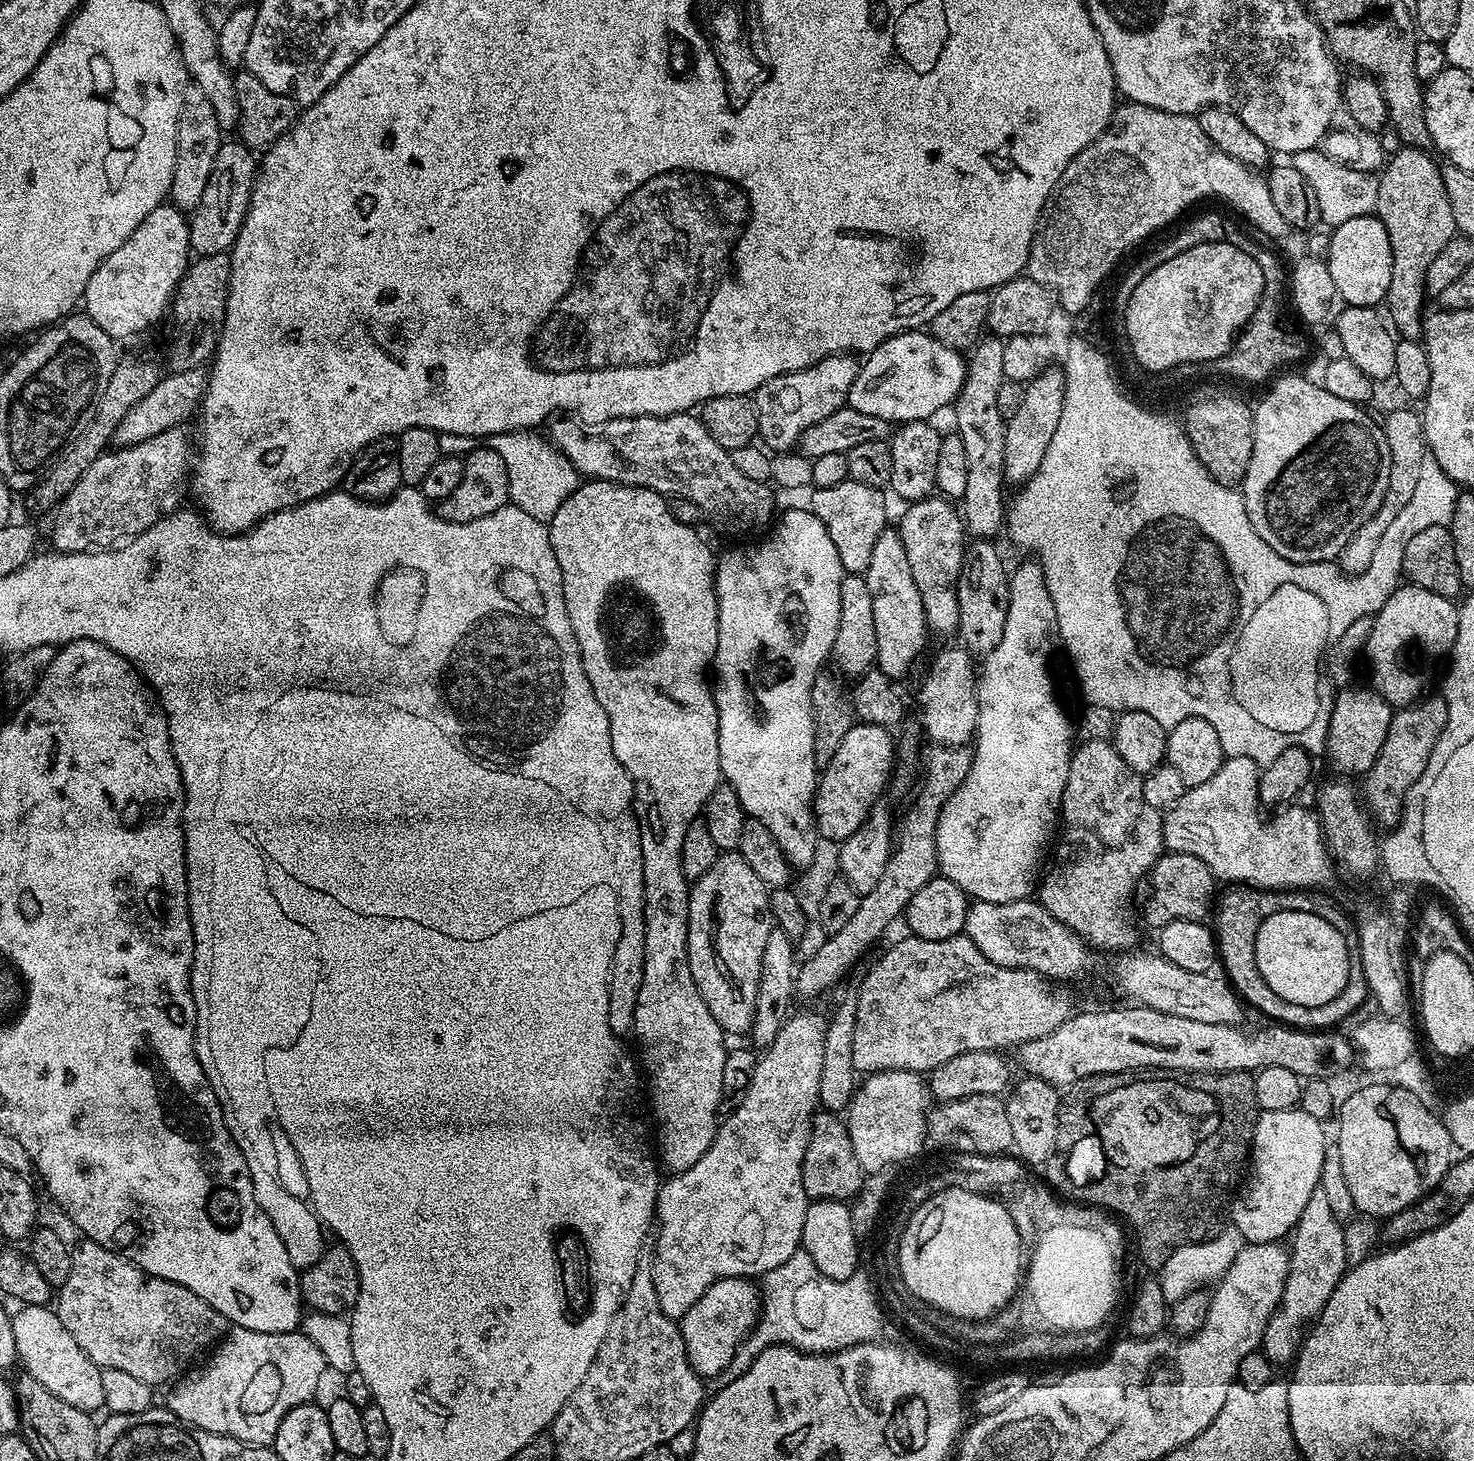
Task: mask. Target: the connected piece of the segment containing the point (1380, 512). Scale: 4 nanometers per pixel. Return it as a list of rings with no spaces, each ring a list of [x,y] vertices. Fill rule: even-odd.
[[[1396,408],[1388,416],[1388,421],[1383,421],[1382,427],[1386,434],[1386,446],[1390,446],[1390,482],[1386,486],[1386,498],[1382,506],[1378,506],[1370,519],[1362,524],[1358,530],[1354,530],[1354,538],[1346,542],[1346,546],[1341,550],[1338,557],[1339,568],[1354,576],[1362,574],[1372,560],[1377,551],[1378,542],[1381,541],[1382,534],[1386,534],[1386,526],[1398,518],[1398,510],[1410,502],[1414,495],[1414,489],[1418,483],[1422,458],[1429,456],[1428,444],[1424,441],[1424,421],[1419,415],[1416,416],[1408,408]]]

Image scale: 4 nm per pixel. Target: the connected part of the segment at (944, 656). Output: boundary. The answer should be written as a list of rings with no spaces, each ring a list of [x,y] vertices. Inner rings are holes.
[[[963,647],[944,648],[932,660],[924,681],[920,684],[920,720],[924,723],[924,732],[932,744],[945,744],[948,748],[967,745],[976,735],[978,722],[978,702],[976,701],[977,669],[972,669],[973,657]]]

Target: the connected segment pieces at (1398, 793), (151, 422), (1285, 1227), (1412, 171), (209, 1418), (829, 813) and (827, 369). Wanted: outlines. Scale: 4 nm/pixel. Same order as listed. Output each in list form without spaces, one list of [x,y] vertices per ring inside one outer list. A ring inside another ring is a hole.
[[[1443,695],[1427,696],[1393,711],[1390,730],[1386,730],[1386,742],[1382,742],[1382,750],[1378,750],[1376,765],[1363,777],[1363,799],[1381,829],[1384,827],[1384,830],[1391,830],[1400,821],[1406,794],[1410,786],[1422,778],[1422,770],[1426,770],[1426,762],[1430,762],[1430,754],[1446,726],[1446,702]]]
[[[192,366],[185,372],[170,373],[162,378],[150,394],[146,394],[132,409],[118,422],[114,430],[111,443],[116,448],[134,446],[138,442],[146,442],[154,438],[154,434],[162,434],[171,428],[179,428],[185,422],[193,419],[194,413],[200,407],[200,400],[204,397],[206,387],[206,373],[203,367]]]
[[[1299,1106],[1290,1110],[1270,1110],[1260,1112],[1256,1118],[1256,1129],[1252,1135],[1250,1149],[1250,1172],[1252,1177],[1244,1189],[1239,1189],[1238,1195],[1230,1204],[1231,1227],[1242,1234],[1245,1242],[1250,1244],[1275,1244],[1283,1241],[1295,1229],[1298,1218],[1302,1218],[1302,1210],[1306,1202],[1310,1202],[1310,1194],[1320,1187],[1322,1174],[1322,1158],[1326,1141],[1324,1141],[1325,1125],[1319,1120],[1310,1118]]]
[[[1404,146],[1387,157],[1378,176],[1378,202],[1374,213],[1382,226],[1386,226],[1392,247],[1392,277],[1386,297],[1386,316],[1403,339],[1414,341],[1421,339],[1422,321],[1426,315],[1426,270],[1430,270],[1430,262],[1438,258],[1442,246],[1457,235],[1454,210],[1450,210],[1450,198],[1446,196],[1446,186],[1442,182],[1441,165],[1435,164],[1431,155],[1431,151]]]
[[[232,1326],[216,1350],[208,1364],[185,1371],[167,1389],[166,1407],[182,1424],[219,1436],[233,1436],[244,1444],[271,1445],[282,1418],[294,1406],[315,1397],[312,1395],[326,1371],[322,1350],[300,1330],[262,1334]]]
[[[853,724],[850,731],[846,733],[846,738],[842,738],[842,743],[838,745],[838,751],[834,753],[834,758],[830,758],[828,764],[823,765],[822,771],[819,773],[816,781],[816,796],[812,799],[812,814],[816,817],[816,830],[821,837],[824,836],[828,840],[836,840],[835,842],[843,842],[846,838],[850,838],[850,834],[854,834],[854,830],[858,830],[862,826],[862,822],[866,822],[866,818],[870,814],[870,810],[875,806],[876,803],[881,799],[880,796],[884,792],[884,783],[888,780],[888,775],[892,772],[892,763],[895,765],[898,760],[898,744],[894,739],[892,741],[893,733],[887,728],[882,726],[874,726],[873,724]]]
[[[841,354],[822,358],[806,370],[770,378],[770,382],[754,394],[760,427],[758,436],[763,447],[776,454],[787,453],[787,448],[795,449],[800,443],[800,436],[810,430],[810,426],[822,422],[822,418],[830,418],[834,410],[847,405],[850,386],[854,386],[859,369],[855,355]]]

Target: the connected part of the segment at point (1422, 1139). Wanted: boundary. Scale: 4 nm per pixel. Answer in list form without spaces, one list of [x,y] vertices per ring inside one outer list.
[[[1390,1082],[1384,1084],[1368,1084],[1365,1088],[1360,1088],[1357,1092],[1352,1092],[1348,1097],[1343,1097],[1342,1103],[1338,1108],[1338,1116],[1340,1112],[1340,1121],[1336,1124],[1336,1140],[1334,1146],[1338,1150],[1338,1154],[1342,1154],[1342,1171],[1346,1173],[1346,1186],[1350,1186],[1350,1198],[1354,1198],[1354,1206],[1359,1215],[1369,1218],[1387,1218],[1398,1214],[1398,1210],[1406,1210],[1406,1206],[1416,1204],[1423,1196],[1427,1196],[1438,1186],[1438,1182],[1442,1182],[1442,1178],[1446,1174],[1446,1170],[1454,1163],[1454,1145],[1450,1134],[1446,1130],[1443,1119],[1439,1115],[1436,1116],[1427,1108],[1425,1101],[1421,1097],[1410,1094],[1410,1090],[1402,1090],[1398,1086],[1394,1086]]]

